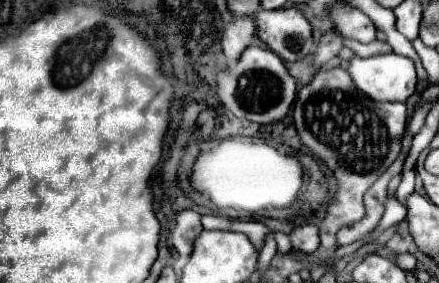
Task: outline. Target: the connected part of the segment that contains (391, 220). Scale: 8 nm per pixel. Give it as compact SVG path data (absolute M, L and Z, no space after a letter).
M393 196L393 198L387 198L385 214L383 214L383 218L381 218L381 222L379 222L377 230L375 230L371 236L373 236L373 238L377 238L385 228L389 228L389 226L393 226L393 224L397 224L397 222L405 220L405 214L407 214L407 210L397 202L397 198L395 198L395 196Z

